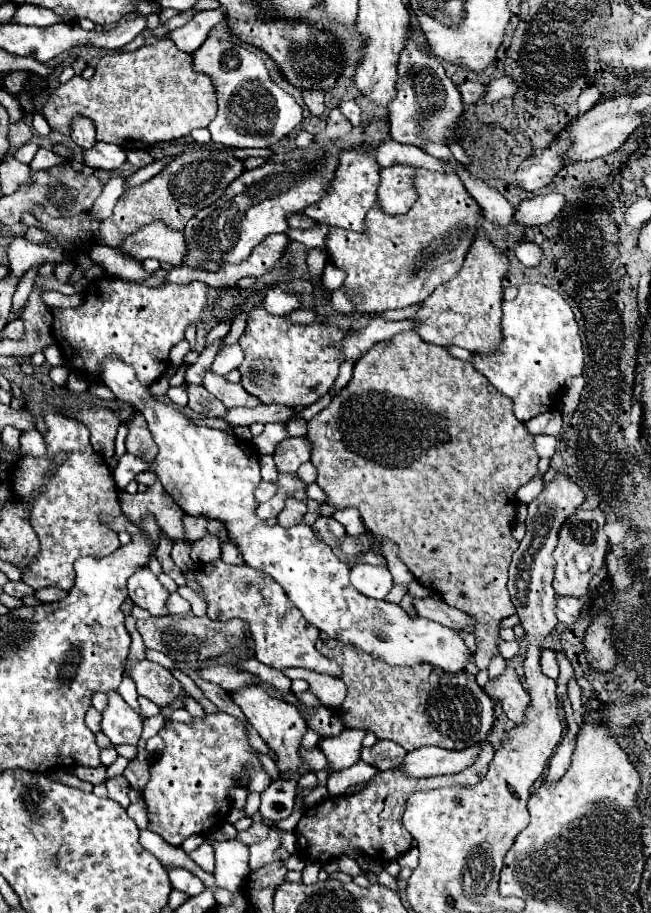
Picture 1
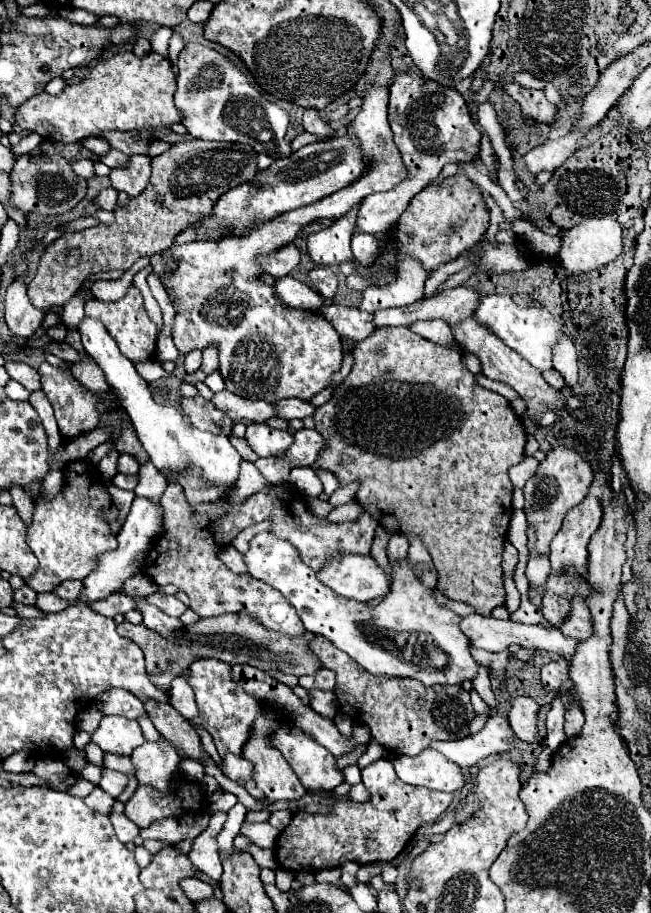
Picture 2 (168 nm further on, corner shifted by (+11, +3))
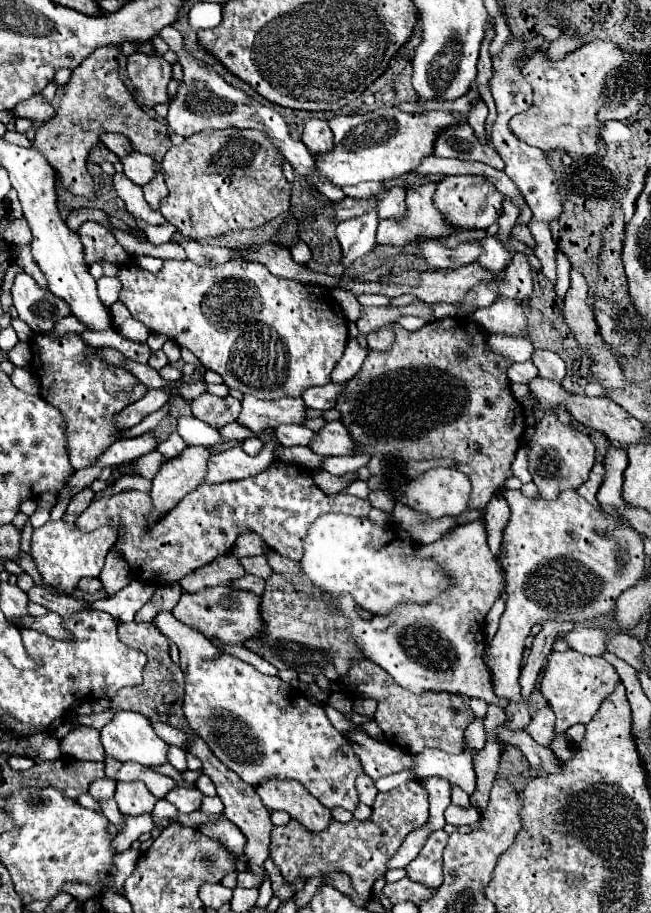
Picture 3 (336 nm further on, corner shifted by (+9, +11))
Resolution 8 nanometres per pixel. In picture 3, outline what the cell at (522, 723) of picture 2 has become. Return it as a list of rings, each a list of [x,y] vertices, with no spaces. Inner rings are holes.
[[[549,706],[539,708],[533,712],[533,718],[529,722],[529,726],[525,728],[525,732],[541,746],[551,746],[553,738],[555,738],[555,714],[551,712]]]

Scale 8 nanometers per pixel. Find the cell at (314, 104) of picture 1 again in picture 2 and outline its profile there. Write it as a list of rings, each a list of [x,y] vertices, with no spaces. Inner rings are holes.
[[[307,108],[305,110],[305,114],[303,114],[303,128],[307,132],[319,136],[319,138],[331,138],[333,132],[335,132],[327,122],[321,120],[319,110],[315,110],[315,108]]]

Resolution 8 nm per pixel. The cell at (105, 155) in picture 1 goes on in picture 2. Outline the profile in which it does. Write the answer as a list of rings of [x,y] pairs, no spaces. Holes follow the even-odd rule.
[[[109,148],[109,152],[105,156],[99,156],[99,160],[103,164],[107,164],[109,168],[117,168],[117,166],[125,166],[127,164],[127,156],[123,152],[117,152],[115,148]]]

